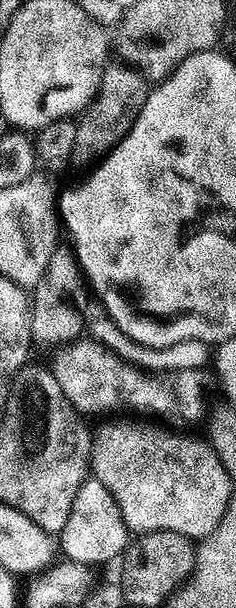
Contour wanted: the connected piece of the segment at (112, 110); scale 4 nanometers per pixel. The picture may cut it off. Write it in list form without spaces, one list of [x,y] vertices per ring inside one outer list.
[[[107,63],[104,74],[100,78],[98,93],[94,95],[94,100],[86,107],[86,111],[77,117],[72,163],[74,162],[78,168],[89,169],[105,158],[124,139],[128,130],[132,130],[140,110],[144,110],[148,91],[146,77],[129,65],[117,63]]]

